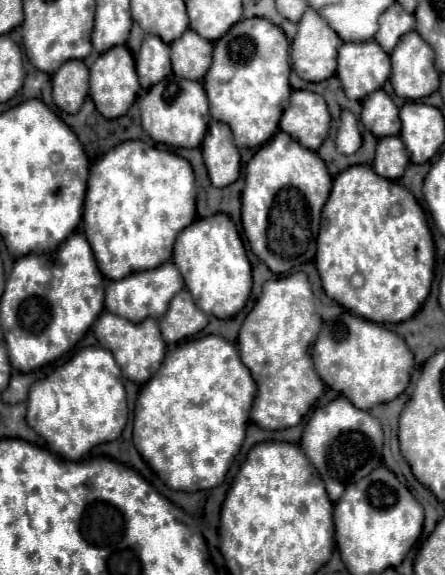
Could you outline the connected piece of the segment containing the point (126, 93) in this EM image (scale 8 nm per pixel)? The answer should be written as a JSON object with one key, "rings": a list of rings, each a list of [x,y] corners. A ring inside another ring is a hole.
{"rings":[[[116,45],[116,47],[108,49],[90,67],[90,97],[94,99],[96,109],[106,119],[122,117],[130,109],[130,105],[134,103],[138,89],[140,89],[140,85],[138,85],[138,79],[136,79],[134,57],[132,57],[132,53],[126,45]]]}

